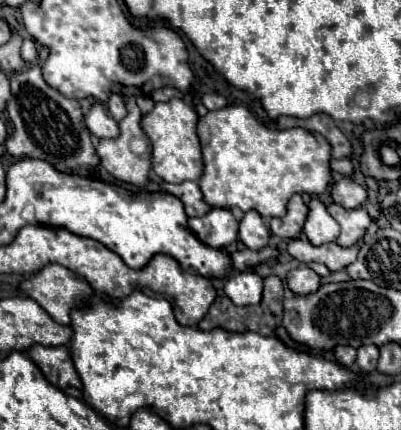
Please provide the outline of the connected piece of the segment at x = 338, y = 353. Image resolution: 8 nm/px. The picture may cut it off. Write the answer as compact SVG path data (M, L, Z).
M335 346L333 348L333 356L337 362L345 364L345 366L353 366L355 364L355 356L357 356L357 350L353 346Z

